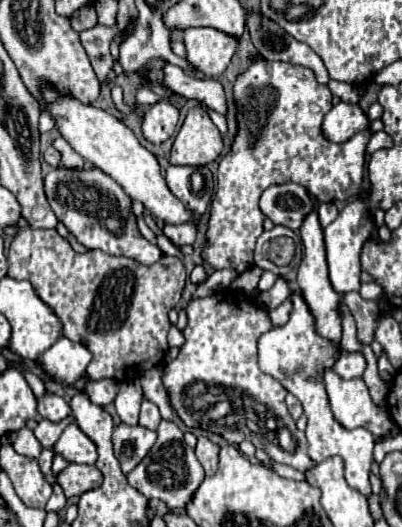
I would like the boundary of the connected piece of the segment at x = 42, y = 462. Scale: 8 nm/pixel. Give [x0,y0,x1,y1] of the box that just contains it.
[38,448,56,486]

